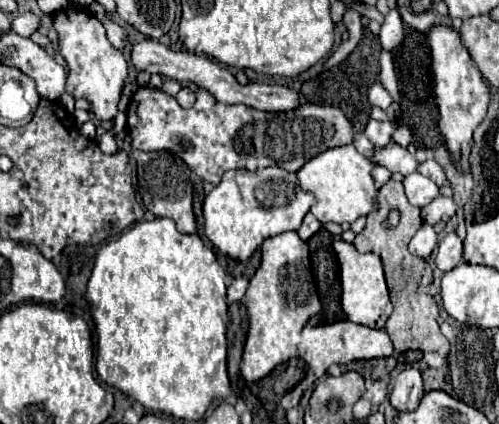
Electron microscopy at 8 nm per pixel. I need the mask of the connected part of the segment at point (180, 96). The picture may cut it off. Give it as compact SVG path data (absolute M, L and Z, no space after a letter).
M183 87L183 89L177 93L177 103L179 103L183 109L189 109L189 107L195 103L195 93L193 93L189 87Z

